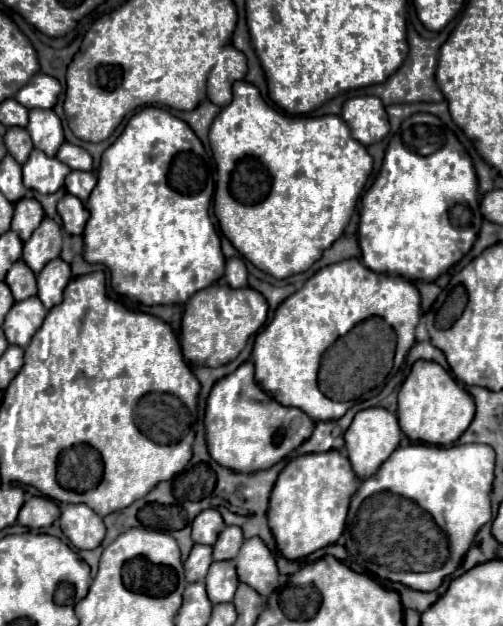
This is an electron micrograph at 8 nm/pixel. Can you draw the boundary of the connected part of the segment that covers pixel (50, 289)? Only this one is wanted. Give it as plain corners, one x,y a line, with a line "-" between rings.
62,258
48,262
38,274
38,298
42,300
46,310
62,302
62,292
70,282
70,276
70,266

